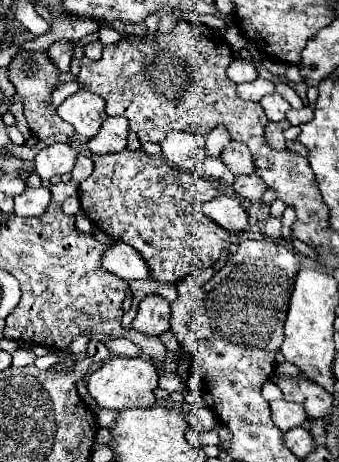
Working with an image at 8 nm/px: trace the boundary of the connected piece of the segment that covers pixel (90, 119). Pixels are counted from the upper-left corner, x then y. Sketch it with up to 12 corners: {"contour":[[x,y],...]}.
{"contour":[[76,91],[56,111],[88,139],[108,117],[104,99]]}

